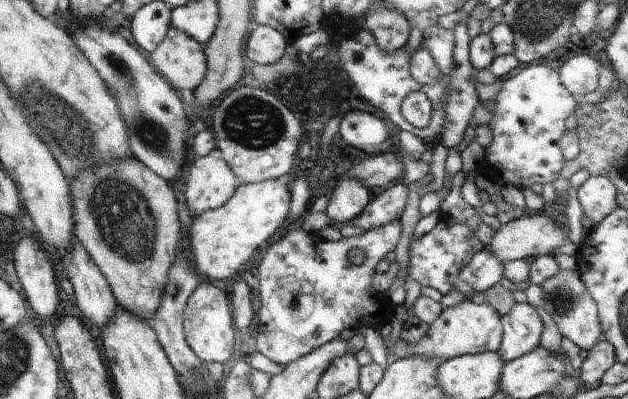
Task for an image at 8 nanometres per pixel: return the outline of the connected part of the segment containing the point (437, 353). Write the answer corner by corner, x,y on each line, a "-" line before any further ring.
465,298
458,304
448,306
442,316
430,325
426,338
418,344
408,344
404,340
385,339
394,351
394,359
408,356
424,356
424,358
438,358
440,362
462,356
464,354
478,354
482,352
496,352
502,344
503,330
499,313
486,302
476,304

